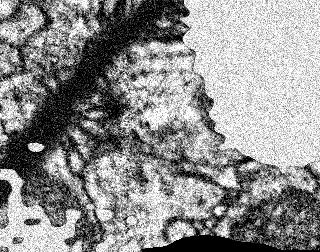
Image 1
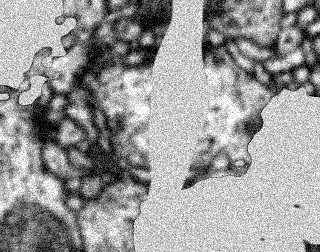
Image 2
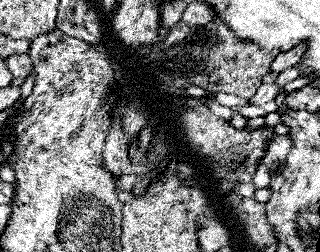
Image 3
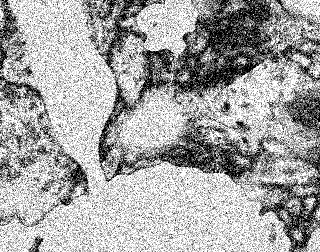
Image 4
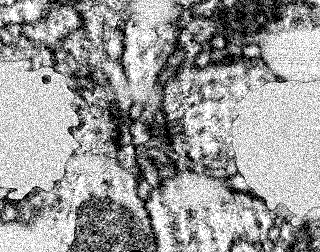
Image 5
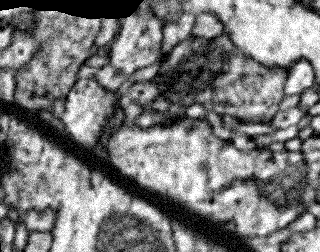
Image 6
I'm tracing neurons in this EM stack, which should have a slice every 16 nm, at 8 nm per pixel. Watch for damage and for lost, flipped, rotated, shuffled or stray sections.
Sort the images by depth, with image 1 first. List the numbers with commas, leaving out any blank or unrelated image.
1, 5, 6, 2, 3, 4

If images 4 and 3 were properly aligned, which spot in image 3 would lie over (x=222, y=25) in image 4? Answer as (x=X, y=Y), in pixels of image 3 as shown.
(x=164, y=55)

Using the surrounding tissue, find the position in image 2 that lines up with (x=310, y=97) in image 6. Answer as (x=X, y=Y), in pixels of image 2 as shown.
(x=308, y=12)

